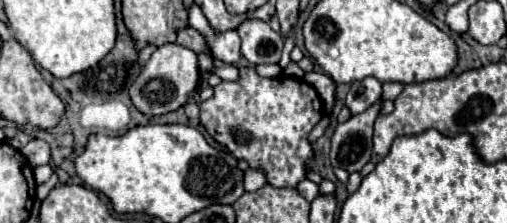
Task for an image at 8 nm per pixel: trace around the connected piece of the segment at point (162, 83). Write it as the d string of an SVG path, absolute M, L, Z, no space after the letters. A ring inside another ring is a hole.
M163 44L151 54L147 64L141 68L141 74L129 88L129 96L131 96L133 106L141 114L159 116L159 114L167 114L181 108L195 92L197 82L199 82L197 54L179 44ZM151 80L153 80L153 90L151 90Z

